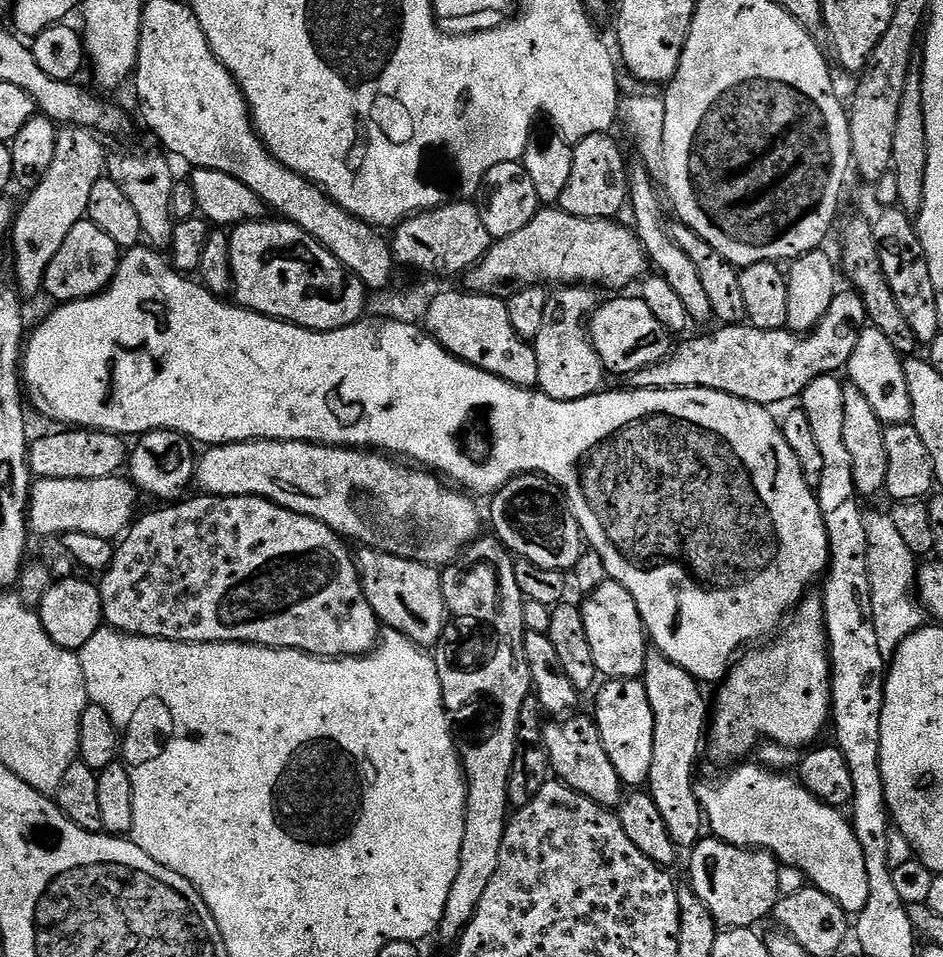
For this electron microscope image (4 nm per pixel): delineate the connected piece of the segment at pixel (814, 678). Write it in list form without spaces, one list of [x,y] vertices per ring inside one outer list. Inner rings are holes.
[[[813,594],[805,595],[804,599],[796,605],[794,611],[791,613],[790,619],[783,625],[783,627],[779,629],[778,635],[775,637],[775,639],[773,639],[771,642],[761,643],[759,646],[745,651],[743,655],[741,655],[739,659],[733,663],[732,667],[729,668],[728,675],[725,676],[723,680],[719,681],[717,688],[720,689],[718,689],[716,692],[716,704],[714,700],[714,703],[710,708],[710,727],[706,732],[706,736],[710,741],[710,744],[712,740],[712,752],[717,756],[718,759],[736,760],[732,762],[743,761],[745,757],[747,757],[744,755],[746,755],[747,752],[759,742],[759,740],[773,740],[774,743],[781,744],[781,746],[784,748],[801,747],[800,749],[803,749],[805,746],[815,745],[817,741],[819,741],[816,739],[818,739],[819,736],[823,734],[824,727],[829,727],[830,717],[832,715],[832,666],[828,662],[828,635],[824,629],[824,601],[819,595],[812,595]]]

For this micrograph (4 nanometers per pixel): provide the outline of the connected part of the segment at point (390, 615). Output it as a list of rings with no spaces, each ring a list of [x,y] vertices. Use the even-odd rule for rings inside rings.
[[[367,546],[359,551],[360,556],[358,552],[355,561],[360,571],[360,585],[381,625],[393,632],[400,632],[420,648],[435,649],[446,623],[444,591],[440,585],[441,569],[389,552],[378,552]]]

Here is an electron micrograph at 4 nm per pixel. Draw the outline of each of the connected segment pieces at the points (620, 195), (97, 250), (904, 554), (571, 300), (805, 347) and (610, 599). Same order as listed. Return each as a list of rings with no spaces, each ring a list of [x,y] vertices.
[[[599,132],[590,134],[590,138],[582,138],[574,145],[570,182],[566,182],[566,190],[562,190],[558,201],[560,211],[578,218],[595,220],[611,220],[619,217],[623,208],[625,211],[630,200],[630,164],[624,161],[624,152],[614,137],[607,132]]]
[[[79,220],[74,230],[66,234],[66,242],[62,242],[62,247],[58,249],[58,254],[54,254],[50,266],[46,266],[43,291],[49,292],[56,302],[85,300],[96,296],[116,277],[121,255],[120,247],[105,232],[98,230],[92,220]]]
[[[869,509],[863,516],[867,542],[866,563],[869,566],[871,606],[878,647],[885,660],[891,659],[896,648],[912,632],[923,627],[926,613],[914,597],[918,558],[899,535],[891,513]]]
[[[560,286],[549,295],[546,302],[546,318],[542,321],[542,331],[534,341],[538,358],[538,388],[555,400],[581,400],[595,396],[605,387],[606,369],[594,350],[590,335],[590,317],[598,307],[597,289],[592,286]]]
[[[854,290],[837,291],[830,302],[830,310],[818,322],[818,326],[810,332],[797,334],[788,328],[778,330],[758,330],[753,324],[725,324],[717,327],[717,332],[709,336],[700,336],[697,340],[684,340],[675,345],[666,358],[653,364],[647,364],[642,370],[631,372],[626,377],[626,384],[632,390],[670,390],[671,388],[705,388],[722,394],[730,394],[739,400],[751,404],[784,404],[787,400],[803,397],[806,386],[814,382],[814,378],[840,374],[847,369],[850,354],[854,354],[854,346],[858,346],[858,338],[870,321],[866,314],[866,306],[862,298]]]
[[[606,579],[583,597],[580,613],[582,623],[586,626],[586,642],[590,642],[590,654],[594,654],[597,673],[610,680],[637,679],[644,671],[650,641],[630,590],[618,582]]]

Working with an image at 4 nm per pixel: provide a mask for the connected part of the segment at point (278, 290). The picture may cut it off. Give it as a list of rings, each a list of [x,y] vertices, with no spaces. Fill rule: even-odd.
[[[283,218],[248,220],[231,229],[228,241],[232,292],[239,307],[249,308],[252,312],[275,320],[285,320],[287,324],[297,324],[299,328],[309,328],[312,332],[333,332],[365,319],[364,307],[370,297],[369,289],[358,277],[350,274],[350,270],[346,270],[346,266],[342,266],[342,262],[338,262],[338,258],[334,258],[326,246],[322,246],[296,224],[290,224]]]

